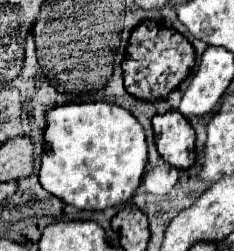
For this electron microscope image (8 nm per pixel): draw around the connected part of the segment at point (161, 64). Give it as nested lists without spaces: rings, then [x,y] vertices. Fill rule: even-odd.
[[[142,21],[130,37],[130,45],[124,55],[122,71],[126,91],[142,101],[154,103],[158,99],[166,99],[190,73],[194,67],[194,47],[188,43],[184,35],[176,29],[166,29],[154,21]]]

